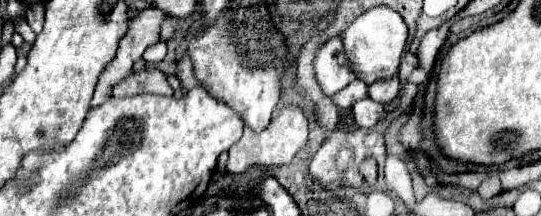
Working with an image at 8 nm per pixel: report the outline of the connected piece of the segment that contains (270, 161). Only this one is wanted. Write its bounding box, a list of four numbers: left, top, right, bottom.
[228,107,308,173]

